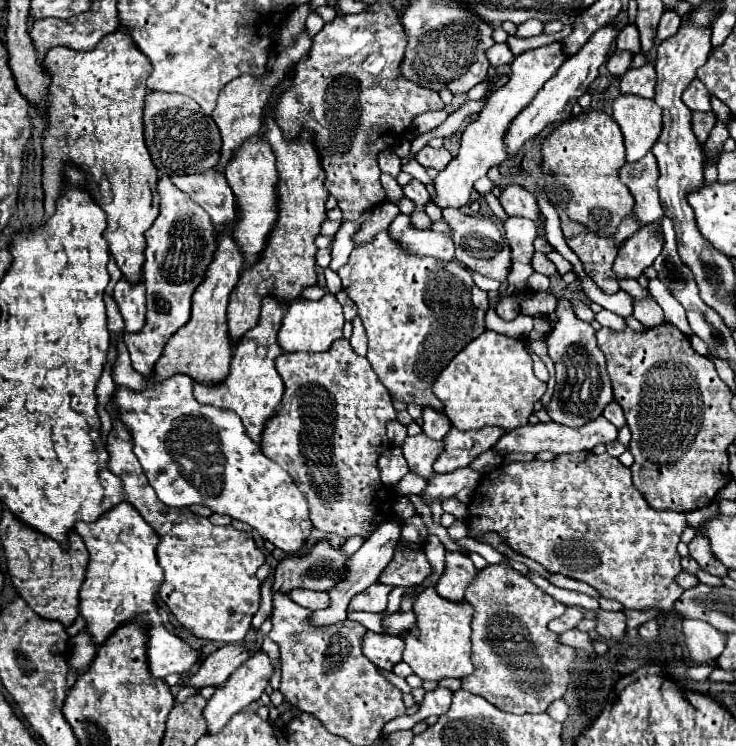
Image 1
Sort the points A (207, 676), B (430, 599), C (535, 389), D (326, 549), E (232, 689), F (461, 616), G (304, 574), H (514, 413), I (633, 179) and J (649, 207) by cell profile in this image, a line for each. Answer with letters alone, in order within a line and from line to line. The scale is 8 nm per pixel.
A
B F
C H
D G
E
I J

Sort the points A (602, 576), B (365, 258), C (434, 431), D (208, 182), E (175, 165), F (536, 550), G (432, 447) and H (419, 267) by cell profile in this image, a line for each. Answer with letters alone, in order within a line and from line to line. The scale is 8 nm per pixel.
A F
B H
C
D
E
G

